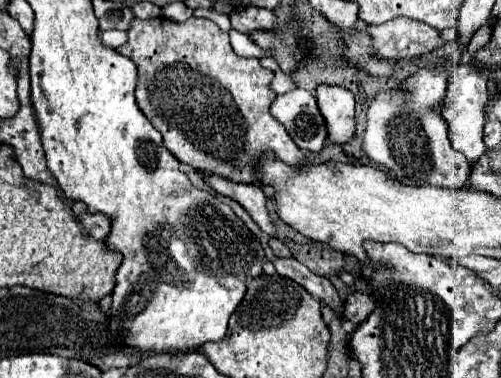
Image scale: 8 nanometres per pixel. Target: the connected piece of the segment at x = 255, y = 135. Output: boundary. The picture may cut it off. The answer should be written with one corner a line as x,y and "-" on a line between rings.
163,16
149,20
133,18
127,34
129,40
117,48
117,54
131,58
137,66
137,106
163,134
165,148
179,162
189,164
199,174
215,174
239,184
261,184
257,166
261,154
265,152
271,152
277,160
293,168
305,164
305,152
299,150
299,146
287,134
285,126
269,112
269,106
277,96
271,90
273,72
263,68
259,58
237,56
229,44
229,34
223,32
215,22
195,16
185,22
173,22

